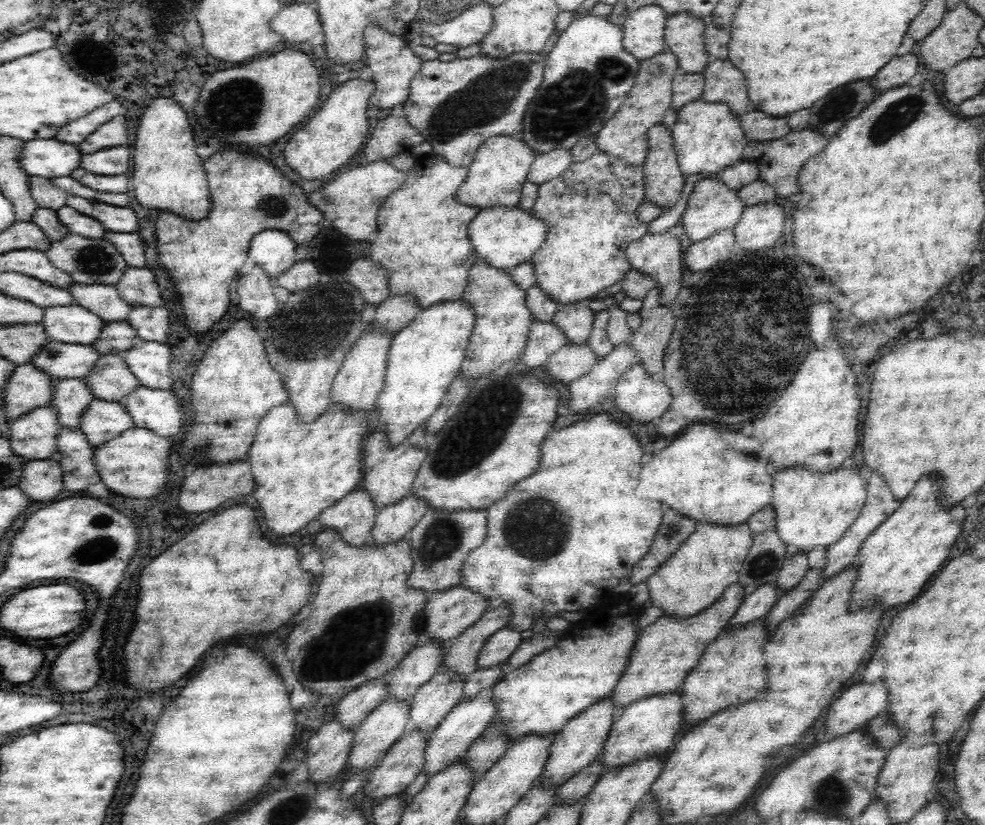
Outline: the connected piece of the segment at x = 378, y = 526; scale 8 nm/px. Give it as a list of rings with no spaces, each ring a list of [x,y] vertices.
[[[414,494],[378,510],[370,541],[376,546],[396,543],[420,522],[430,507]]]

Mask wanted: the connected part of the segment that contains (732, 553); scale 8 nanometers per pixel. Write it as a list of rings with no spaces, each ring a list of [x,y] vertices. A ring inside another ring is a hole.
[[[747,522],[735,524],[733,527],[714,523],[697,523],[696,530],[683,541],[676,552],[671,553],[670,560],[666,560],[655,574],[647,578],[648,587],[650,587],[650,604],[662,608],[668,616],[678,619],[694,616],[714,604],[726,588],[730,587],[730,584],[738,583],[740,570],[754,542],[753,534]]]

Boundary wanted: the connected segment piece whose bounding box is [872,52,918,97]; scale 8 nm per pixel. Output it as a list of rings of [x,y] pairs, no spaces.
[[[914,53],[896,54],[887,62],[880,72],[872,78],[872,86],[876,88],[876,97],[886,90],[907,84],[918,72],[918,58]]]

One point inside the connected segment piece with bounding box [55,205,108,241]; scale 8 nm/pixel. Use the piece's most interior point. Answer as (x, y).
(79, 224)

